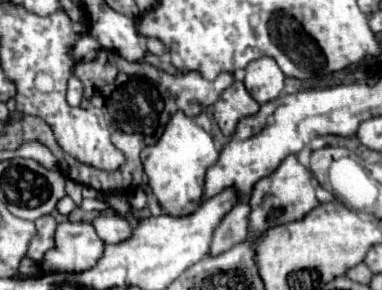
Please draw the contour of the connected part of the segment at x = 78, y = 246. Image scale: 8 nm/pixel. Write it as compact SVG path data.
M60 222L56 228L56 244L46 252L42 270L68 270L80 272L96 264L104 248L104 242L94 232L92 224Z

